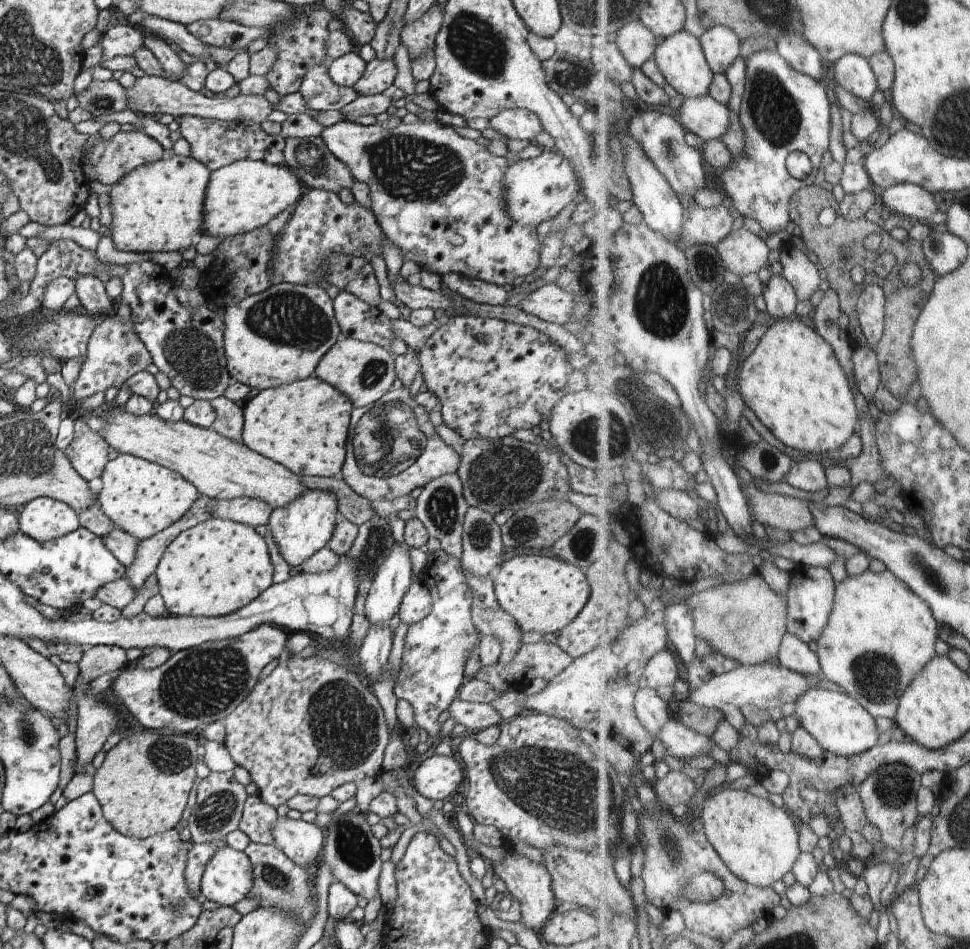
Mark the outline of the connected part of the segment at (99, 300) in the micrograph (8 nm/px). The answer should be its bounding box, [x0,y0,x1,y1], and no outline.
[74,276,116,320]

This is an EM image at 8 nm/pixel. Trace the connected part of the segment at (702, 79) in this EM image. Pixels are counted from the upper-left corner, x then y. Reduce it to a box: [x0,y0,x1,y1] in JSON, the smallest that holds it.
[655,29,717,97]

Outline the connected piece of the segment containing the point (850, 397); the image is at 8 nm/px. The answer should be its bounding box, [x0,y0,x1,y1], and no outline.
[738,318,859,454]

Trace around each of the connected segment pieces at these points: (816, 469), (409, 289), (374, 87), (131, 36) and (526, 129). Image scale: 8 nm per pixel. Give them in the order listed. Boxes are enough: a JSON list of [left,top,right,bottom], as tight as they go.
[[787,459,831,492],[390,276,454,312],[352,57,398,96],[98,24,144,60],[489,109,542,140]]

